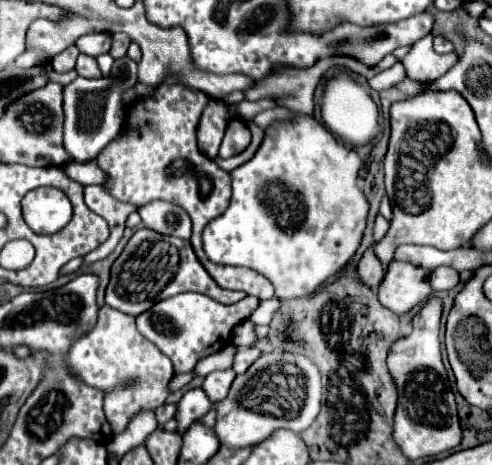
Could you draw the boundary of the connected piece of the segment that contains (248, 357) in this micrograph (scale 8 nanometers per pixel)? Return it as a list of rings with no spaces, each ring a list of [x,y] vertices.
[[[245,347],[245,349],[239,349],[239,353],[235,355],[235,361],[233,361],[233,369],[235,373],[245,373],[247,367],[261,355],[261,351],[257,347]]]

